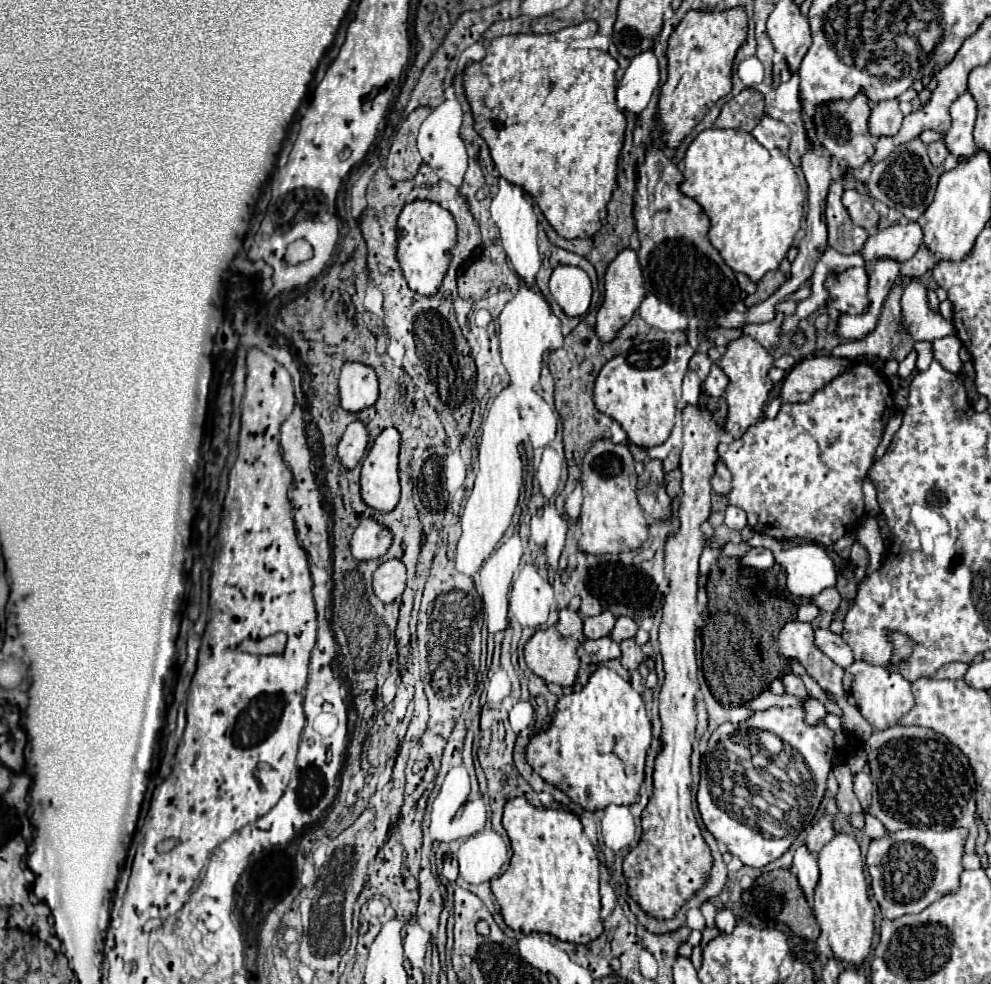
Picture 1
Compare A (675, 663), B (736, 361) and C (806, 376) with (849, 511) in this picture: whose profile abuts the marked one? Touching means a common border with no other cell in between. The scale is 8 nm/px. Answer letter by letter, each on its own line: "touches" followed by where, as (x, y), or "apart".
A: touches (717, 451)
B: touches (747, 427)
C: touches (815, 389)

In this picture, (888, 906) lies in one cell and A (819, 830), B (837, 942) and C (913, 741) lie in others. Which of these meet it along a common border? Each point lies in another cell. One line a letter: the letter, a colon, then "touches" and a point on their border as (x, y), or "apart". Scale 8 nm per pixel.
A: apart
B: touches (869, 889)
C: touches (936, 829)

